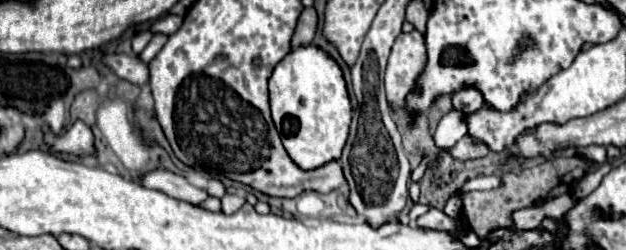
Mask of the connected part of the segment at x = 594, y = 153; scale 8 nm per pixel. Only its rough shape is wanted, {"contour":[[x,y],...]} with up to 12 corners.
{"contour":[[596,145],[580,147],[578,155],[588,153],[600,165],[608,161],[606,149]]}

